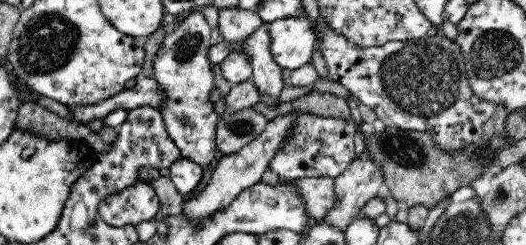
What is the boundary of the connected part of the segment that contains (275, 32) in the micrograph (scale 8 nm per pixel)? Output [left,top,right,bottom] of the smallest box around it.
[269,16,316,70]

